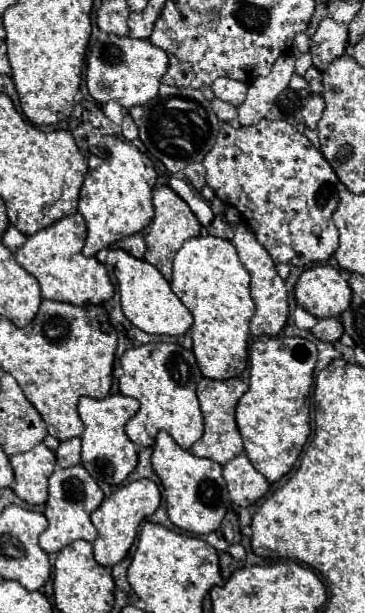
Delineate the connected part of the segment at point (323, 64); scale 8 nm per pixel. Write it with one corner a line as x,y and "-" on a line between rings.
332,18
322,20
316,34
310,40
312,66
324,72
336,58
344,56
346,46
348,46
348,26

